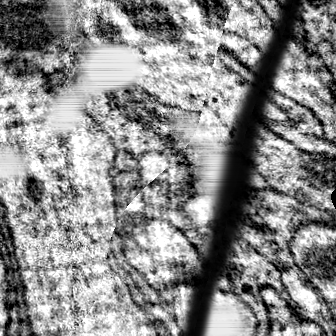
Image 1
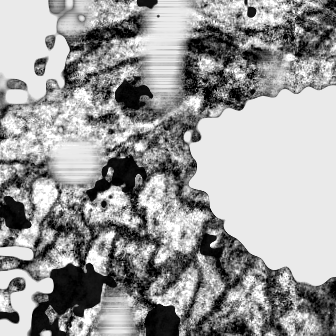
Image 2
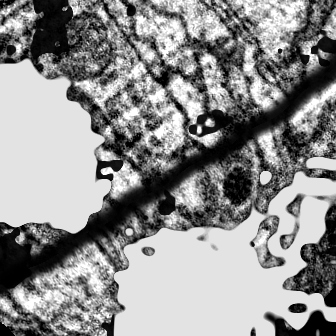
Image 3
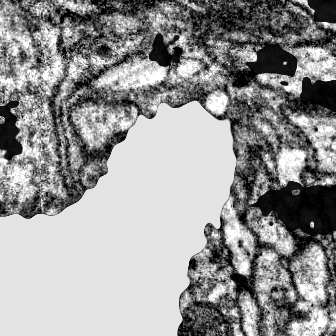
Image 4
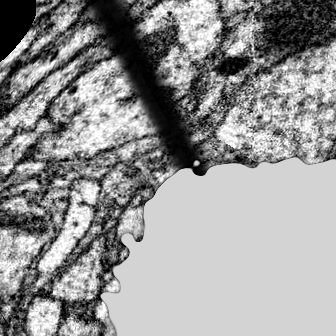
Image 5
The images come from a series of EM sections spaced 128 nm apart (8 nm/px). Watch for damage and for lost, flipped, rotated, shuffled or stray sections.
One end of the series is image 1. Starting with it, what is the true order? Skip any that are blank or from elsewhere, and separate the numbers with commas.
1, 5, 2, 4, 3

